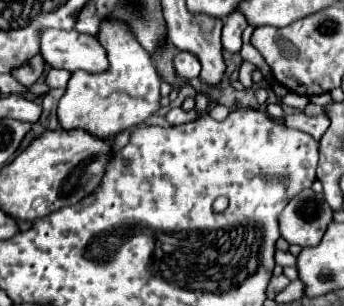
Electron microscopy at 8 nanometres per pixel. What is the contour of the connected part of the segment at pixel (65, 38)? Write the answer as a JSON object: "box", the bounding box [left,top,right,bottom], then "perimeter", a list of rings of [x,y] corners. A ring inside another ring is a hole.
{"box":[41,29,109,73],"perimeter":[[[47,29],[41,35],[41,55],[45,57],[45,63],[57,69],[67,69],[67,71],[89,71],[89,73],[103,73],[109,67],[107,53],[99,39],[95,35],[79,33],[79,31],[61,31],[61,29]]]}

